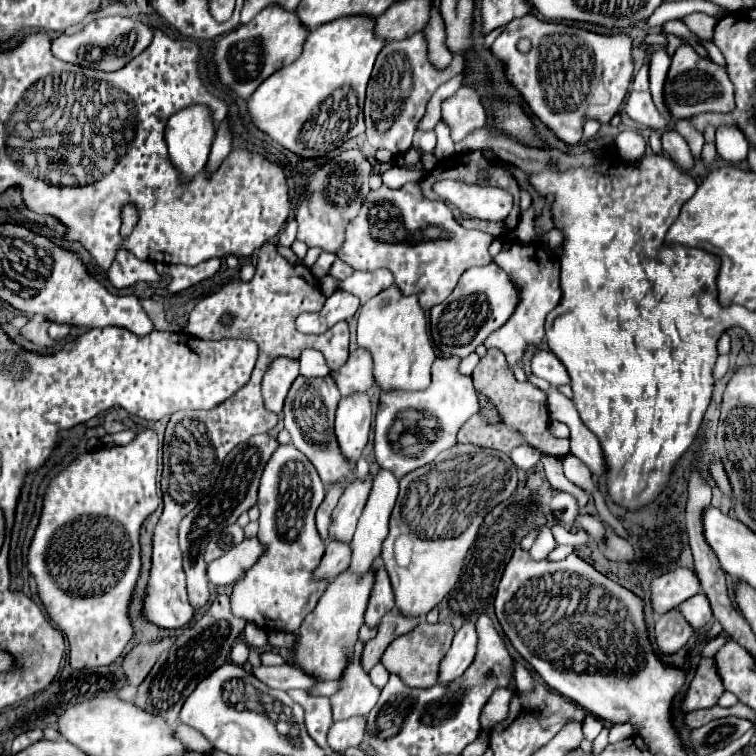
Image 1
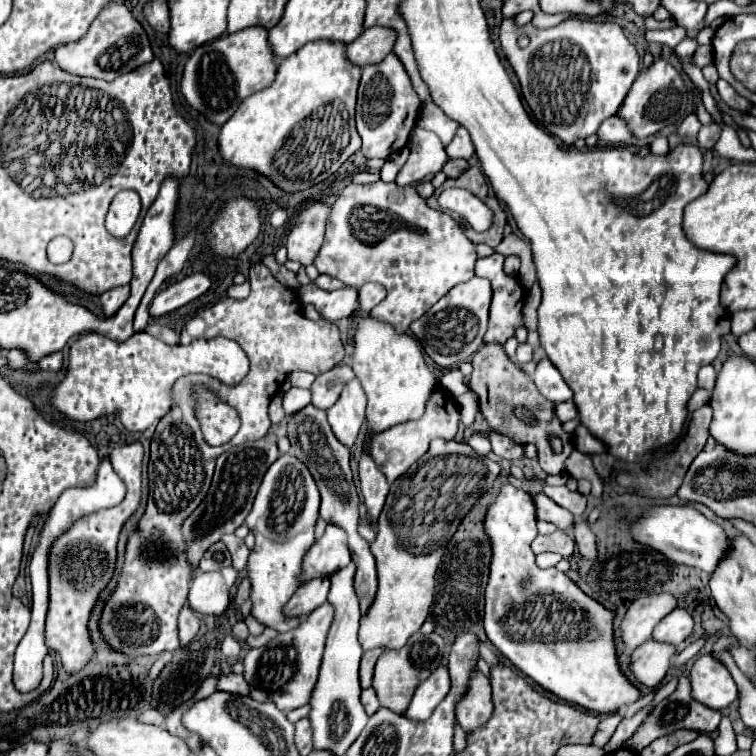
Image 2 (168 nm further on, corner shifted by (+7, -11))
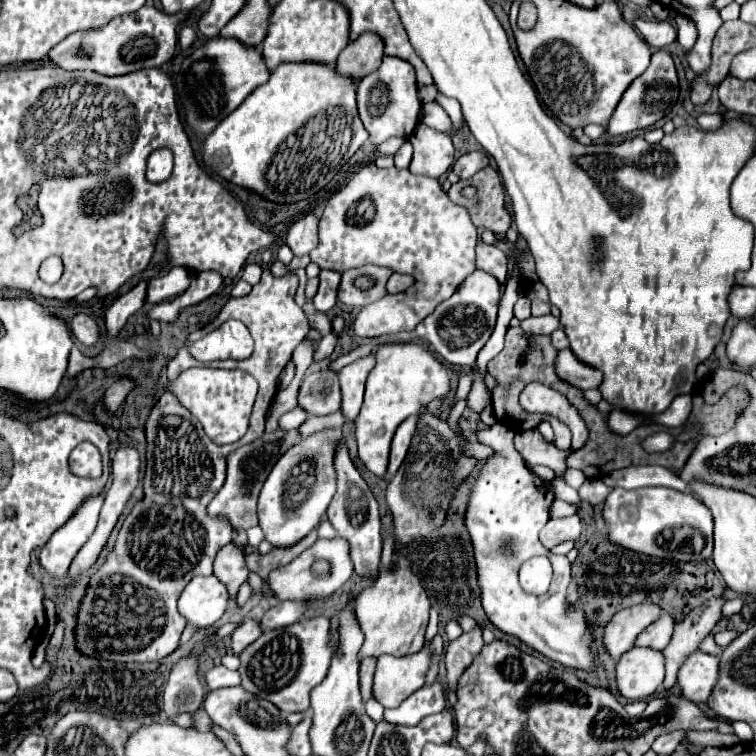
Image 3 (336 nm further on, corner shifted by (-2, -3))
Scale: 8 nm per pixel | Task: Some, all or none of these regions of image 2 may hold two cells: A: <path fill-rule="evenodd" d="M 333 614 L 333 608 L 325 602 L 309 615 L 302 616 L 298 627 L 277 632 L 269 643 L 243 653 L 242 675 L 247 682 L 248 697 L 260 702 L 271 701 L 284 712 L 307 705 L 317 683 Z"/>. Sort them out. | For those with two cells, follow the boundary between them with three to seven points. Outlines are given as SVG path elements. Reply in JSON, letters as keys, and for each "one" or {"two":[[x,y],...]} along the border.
{"A":"one"}

